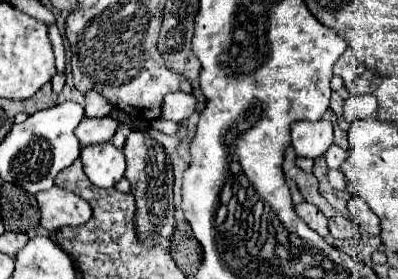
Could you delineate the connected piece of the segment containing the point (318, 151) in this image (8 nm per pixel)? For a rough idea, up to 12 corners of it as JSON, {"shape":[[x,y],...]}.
{"shape":[[328,120],[292,124],[298,156],[320,158],[334,142]]}

